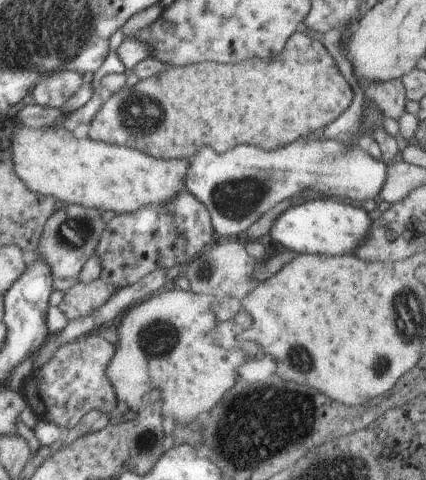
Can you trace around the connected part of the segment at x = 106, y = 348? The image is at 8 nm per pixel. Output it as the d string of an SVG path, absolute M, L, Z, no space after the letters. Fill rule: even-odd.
M95 334L82 336L65 343L40 368L36 367L24 382L22 396L40 420L55 423L64 433L72 430L90 410L112 413L117 398L111 382L106 378L106 366L114 356L114 345Z

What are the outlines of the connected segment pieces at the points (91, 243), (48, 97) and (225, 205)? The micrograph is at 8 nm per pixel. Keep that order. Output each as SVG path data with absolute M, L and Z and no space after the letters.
M59 204L58 209L50 217L43 226L41 240L37 244L37 258L42 258L50 267L53 278L53 290L65 292L79 282L78 275L82 266L86 264L86 260L95 254L95 248L101 239L101 234L106 226L102 221L101 215L103 212L96 208L88 208L88 206L80 206L80 204Z
M54 71L45 76L32 92L40 107L60 109L65 102L78 92L82 85L82 74L78 71Z
M351 134L326 140L310 136L273 151L252 145L237 146L218 154L206 146L192 156L185 185L187 191L208 209L213 229L221 237L235 238L276 204L306 188L352 202L378 199L387 179L388 165L371 158L366 147L366 144L354 143Z

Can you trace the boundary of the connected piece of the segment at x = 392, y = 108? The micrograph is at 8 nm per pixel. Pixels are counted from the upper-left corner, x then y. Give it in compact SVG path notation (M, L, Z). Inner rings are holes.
M358 79L360 87L364 89L364 94L368 102L376 104L386 118L394 118L399 121L406 112L404 109L407 103L405 88L401 79L368 83L363 79Z

